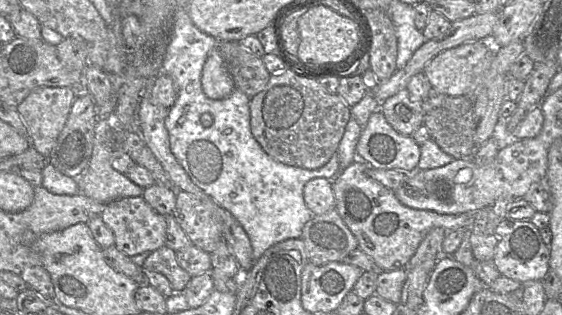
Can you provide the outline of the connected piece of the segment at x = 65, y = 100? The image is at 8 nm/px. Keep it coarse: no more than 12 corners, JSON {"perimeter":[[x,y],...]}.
{"perimeter":[[38,87],[17,106],[48,158],[78,91]]}

